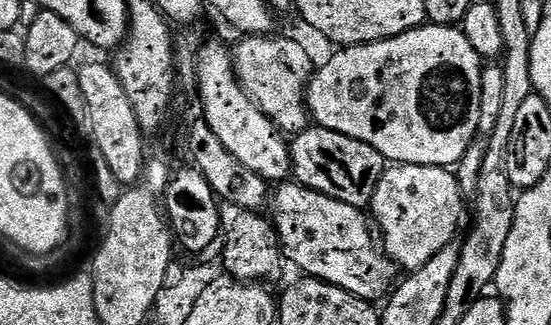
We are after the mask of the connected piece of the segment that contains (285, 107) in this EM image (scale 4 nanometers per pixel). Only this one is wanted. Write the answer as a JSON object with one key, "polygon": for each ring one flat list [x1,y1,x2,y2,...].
{"polygon":[[279,34,246,36,238,45,233,45,234,73,242,89,255,100,258,109,287,137,299,136,311,127,310,111,306,108,306,88,316,71,310,61,310,52,298,40,289,40]]}

